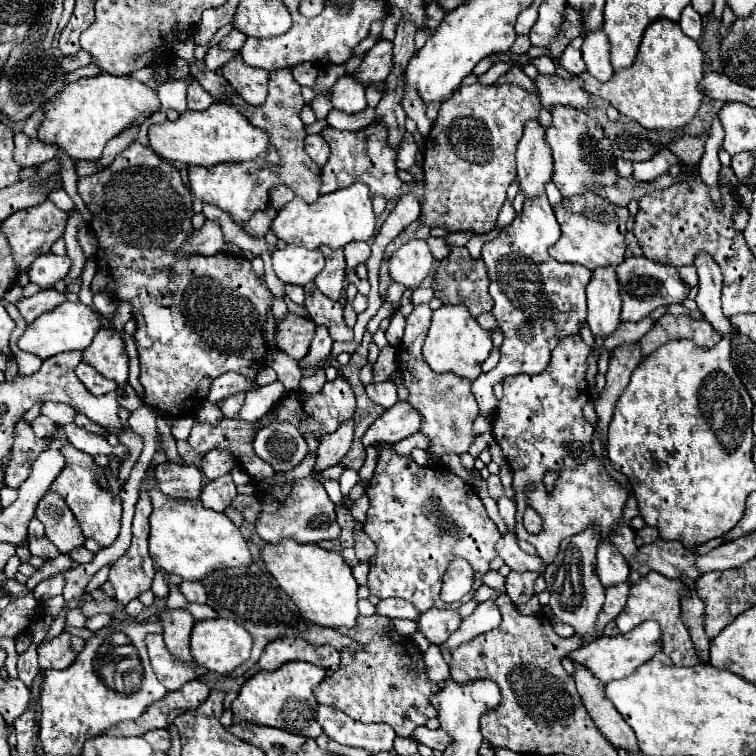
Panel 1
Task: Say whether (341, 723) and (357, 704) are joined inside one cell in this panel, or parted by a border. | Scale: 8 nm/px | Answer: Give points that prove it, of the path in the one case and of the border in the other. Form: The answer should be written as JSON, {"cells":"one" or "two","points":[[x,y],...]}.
{"cells":"two","points":[[319,704],[331,705],[336,709],[340,709],[340,711],[349,715],[352,719],[362,721],[362,723],[387,723],[391,726]]}

